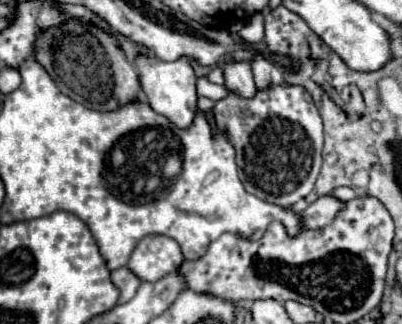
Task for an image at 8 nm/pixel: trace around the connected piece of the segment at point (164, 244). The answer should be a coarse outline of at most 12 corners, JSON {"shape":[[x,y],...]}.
{"shape":[[147,236],[127,268],[147,282],[179,270],[183,254],[167,236]]}

